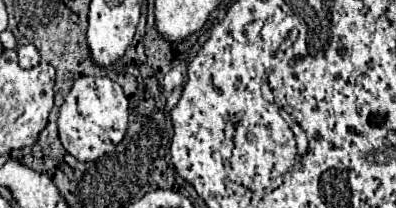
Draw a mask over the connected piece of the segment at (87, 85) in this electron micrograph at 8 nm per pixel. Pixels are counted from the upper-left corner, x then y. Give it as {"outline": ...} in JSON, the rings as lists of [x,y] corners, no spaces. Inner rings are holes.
{"outline":[[[79,76],[59,112],[59,140],[73,158],[81,162],[97,160],[123,140],[127,132],[127,116],[129,102],[119,84],[99,76]],[[105,112],[113,116],[113,122],[105,122]]]}

